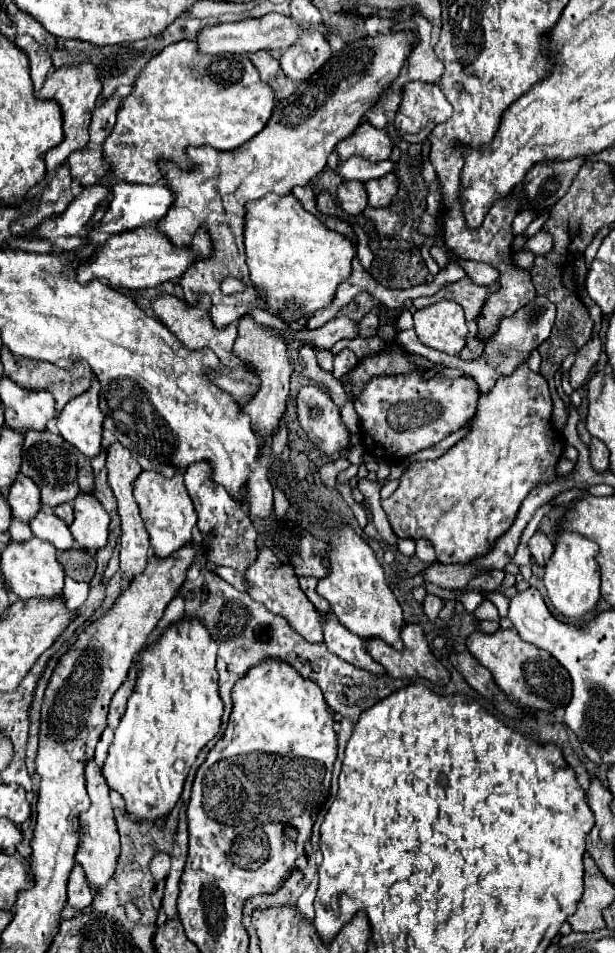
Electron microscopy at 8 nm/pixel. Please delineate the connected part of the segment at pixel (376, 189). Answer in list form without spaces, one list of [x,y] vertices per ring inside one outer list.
[[[388,173],[380,179],[372,179],[368,183],[364,183],[366,193],[368,193],[368,205],[370,207],[388,207],[398,193],[398,181],[394,173]]]

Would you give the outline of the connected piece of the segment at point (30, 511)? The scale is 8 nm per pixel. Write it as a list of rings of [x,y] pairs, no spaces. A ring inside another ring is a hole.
[[[18,475],[8,493],[8,503],[12,507],[12,517],[28,523],[40,511],[40,489],[26,475]]]

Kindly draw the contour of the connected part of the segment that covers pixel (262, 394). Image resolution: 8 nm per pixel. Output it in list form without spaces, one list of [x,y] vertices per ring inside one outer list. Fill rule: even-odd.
[[[244,315],[238,319],[238,339],[234,343],[234,353],[238,357],[242,357],[244,361],[250,361],[250,365],[256,369],[258,377],[260,377],[260,391],[248,401],[248,405],[242,407],[242,411],[246,415],[250,415],[252,419],[252,427],[254,431],[270,443],[270,437],[274,433],[274,429],[278,427],[280,417],[284,415],[286,409],[286,399],[288,399],[288,391],[290,391],[290,375],[292,375],[292,365],[288,359],[288,347],[286,341],[272,329],[272,327],[264,327],[258,325],[252,315]]]

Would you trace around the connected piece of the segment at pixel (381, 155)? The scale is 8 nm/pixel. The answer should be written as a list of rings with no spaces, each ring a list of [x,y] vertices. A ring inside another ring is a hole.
[[[368,121],[358,125],[352,135],[338,143],[336,155],[344,161],[352,155],[362,155],[368,161],[384,161],[392,153],[390,137],[384,129],[376,129]]]

